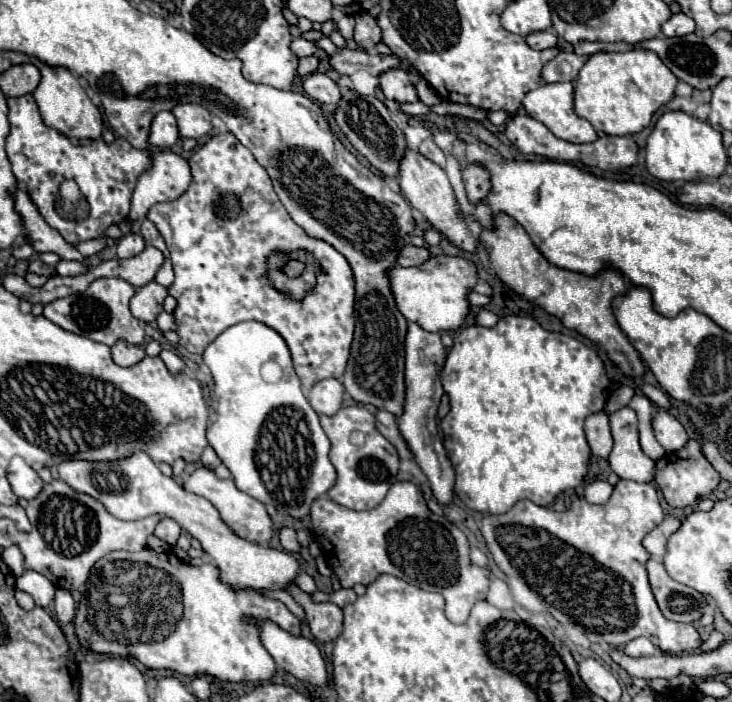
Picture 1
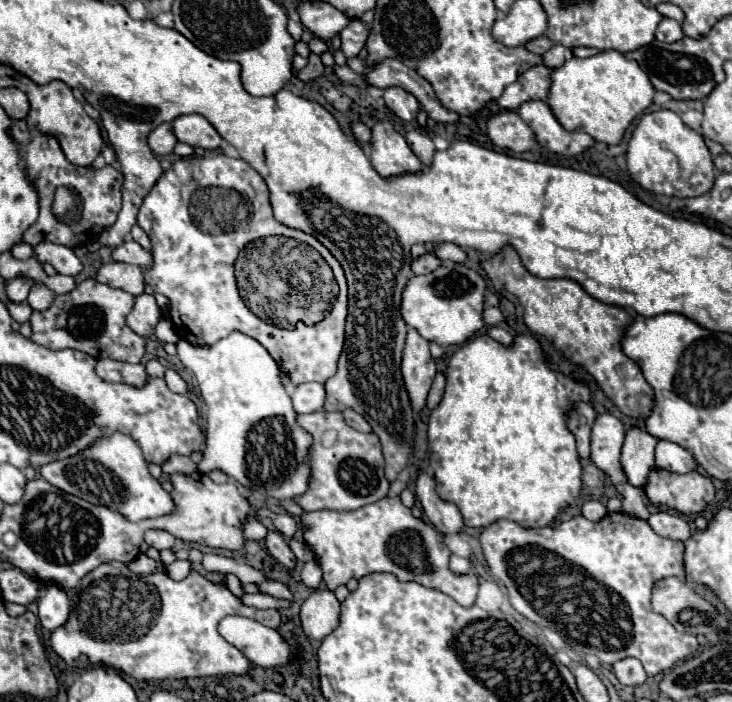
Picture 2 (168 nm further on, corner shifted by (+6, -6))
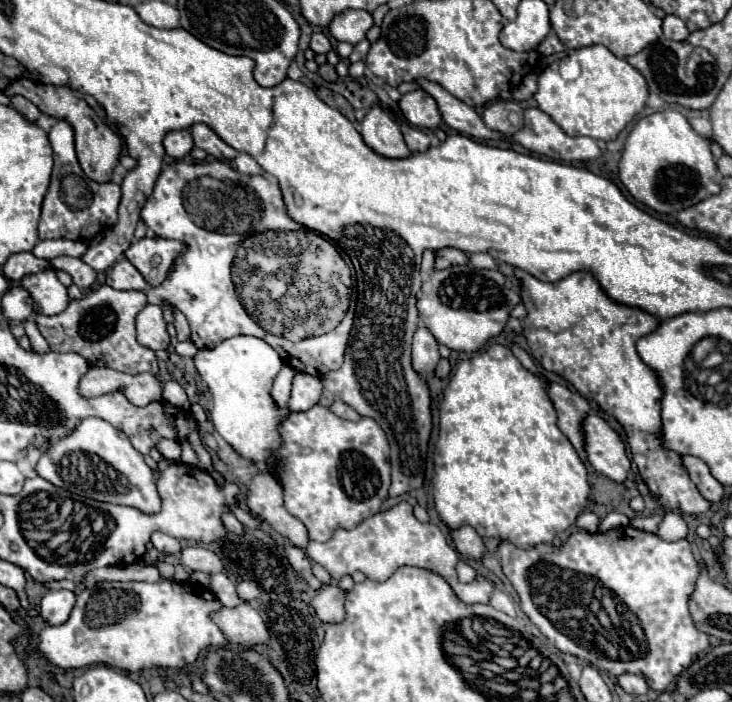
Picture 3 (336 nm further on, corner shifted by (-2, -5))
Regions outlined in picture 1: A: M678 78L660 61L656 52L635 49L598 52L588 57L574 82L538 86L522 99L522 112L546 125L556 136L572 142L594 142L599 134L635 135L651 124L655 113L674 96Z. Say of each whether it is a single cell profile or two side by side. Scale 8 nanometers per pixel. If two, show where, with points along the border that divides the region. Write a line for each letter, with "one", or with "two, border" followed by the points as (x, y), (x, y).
A: two, border (573, 82), (573, 111), (583, 117), (598, 134)

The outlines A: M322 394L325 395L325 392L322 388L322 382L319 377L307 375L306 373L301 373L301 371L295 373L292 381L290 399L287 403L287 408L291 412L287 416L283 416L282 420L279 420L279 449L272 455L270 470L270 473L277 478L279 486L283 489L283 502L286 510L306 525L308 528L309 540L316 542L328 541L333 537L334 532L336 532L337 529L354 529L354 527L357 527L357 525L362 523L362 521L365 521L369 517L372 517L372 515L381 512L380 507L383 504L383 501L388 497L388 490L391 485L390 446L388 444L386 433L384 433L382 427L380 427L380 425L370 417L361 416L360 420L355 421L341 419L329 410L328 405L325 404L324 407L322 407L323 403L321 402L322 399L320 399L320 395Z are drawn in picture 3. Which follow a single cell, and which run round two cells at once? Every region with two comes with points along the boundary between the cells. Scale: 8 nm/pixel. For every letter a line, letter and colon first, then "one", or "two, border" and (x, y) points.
A: two, border (320, 402), (306, 410), (291, 412)

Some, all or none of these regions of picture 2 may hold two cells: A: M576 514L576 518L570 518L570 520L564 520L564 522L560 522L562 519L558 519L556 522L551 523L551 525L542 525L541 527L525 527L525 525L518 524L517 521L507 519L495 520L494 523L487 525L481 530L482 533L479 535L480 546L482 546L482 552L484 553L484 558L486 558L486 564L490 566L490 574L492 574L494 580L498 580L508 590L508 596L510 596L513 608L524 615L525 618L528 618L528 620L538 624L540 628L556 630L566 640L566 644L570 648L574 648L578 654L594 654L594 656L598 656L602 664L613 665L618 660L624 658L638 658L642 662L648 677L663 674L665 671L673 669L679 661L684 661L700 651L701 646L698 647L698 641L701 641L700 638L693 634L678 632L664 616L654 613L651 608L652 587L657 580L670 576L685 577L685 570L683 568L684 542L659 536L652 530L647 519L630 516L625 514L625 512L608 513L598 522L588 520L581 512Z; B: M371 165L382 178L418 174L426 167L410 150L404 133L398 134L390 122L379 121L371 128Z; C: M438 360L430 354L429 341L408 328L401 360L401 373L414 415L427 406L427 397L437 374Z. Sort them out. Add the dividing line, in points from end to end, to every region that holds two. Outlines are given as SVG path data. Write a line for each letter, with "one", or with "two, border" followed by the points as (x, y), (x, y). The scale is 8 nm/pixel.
A: one
B: one
C: one

